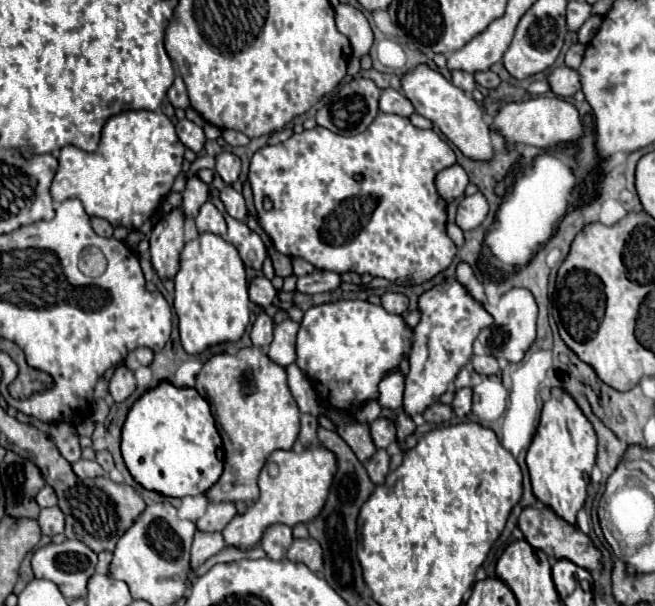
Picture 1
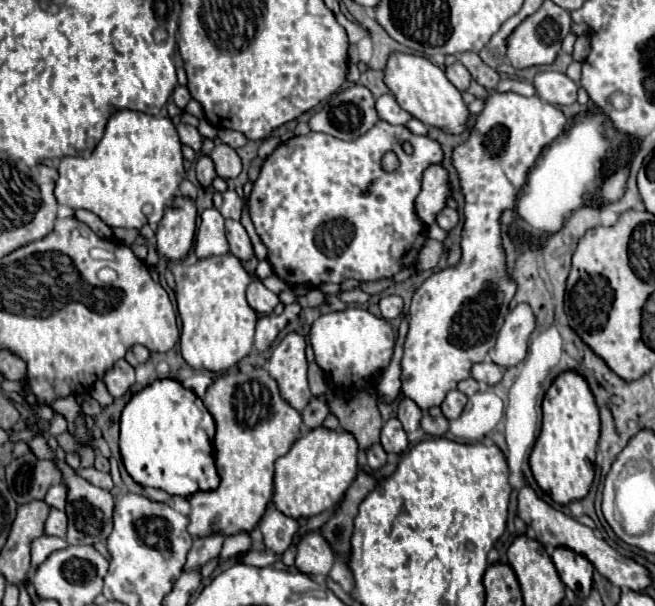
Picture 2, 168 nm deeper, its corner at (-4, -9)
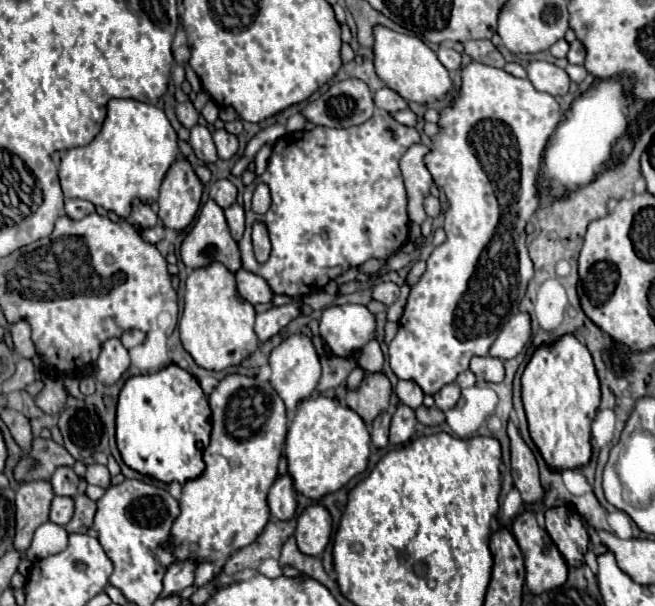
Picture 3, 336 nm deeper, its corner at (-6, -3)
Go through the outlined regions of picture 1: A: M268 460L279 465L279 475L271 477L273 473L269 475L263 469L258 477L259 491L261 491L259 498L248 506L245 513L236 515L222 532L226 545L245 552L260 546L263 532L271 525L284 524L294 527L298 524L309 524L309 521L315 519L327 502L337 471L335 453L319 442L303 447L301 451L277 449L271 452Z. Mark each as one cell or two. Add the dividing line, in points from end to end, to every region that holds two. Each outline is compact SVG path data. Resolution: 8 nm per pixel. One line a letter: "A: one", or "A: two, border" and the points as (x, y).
A: one

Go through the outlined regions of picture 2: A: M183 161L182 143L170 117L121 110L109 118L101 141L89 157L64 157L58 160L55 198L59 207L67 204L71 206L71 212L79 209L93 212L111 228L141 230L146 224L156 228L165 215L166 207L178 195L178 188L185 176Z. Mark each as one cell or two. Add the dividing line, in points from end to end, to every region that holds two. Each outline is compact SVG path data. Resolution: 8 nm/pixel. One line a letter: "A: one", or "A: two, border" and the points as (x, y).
A: one

